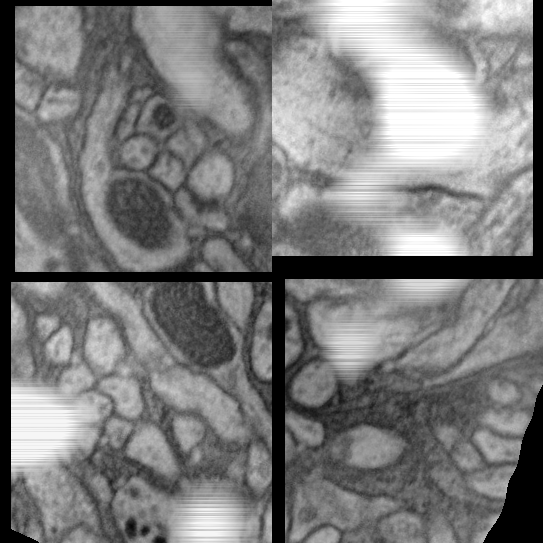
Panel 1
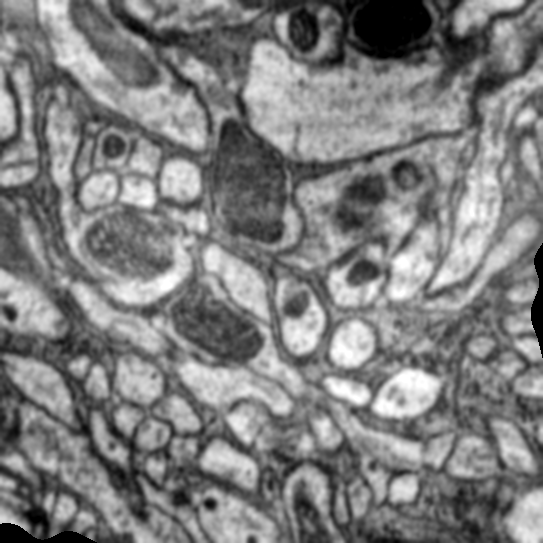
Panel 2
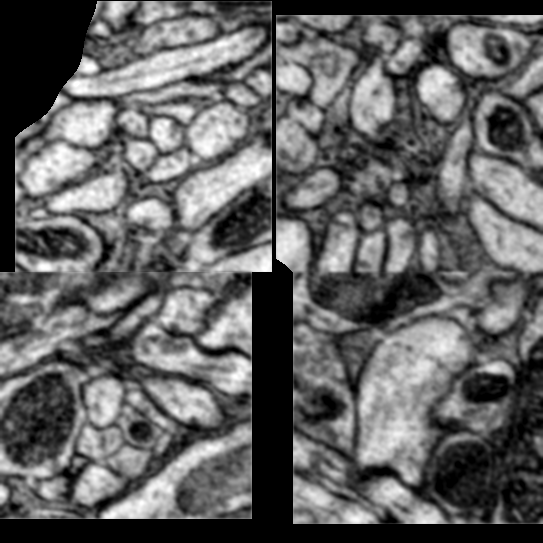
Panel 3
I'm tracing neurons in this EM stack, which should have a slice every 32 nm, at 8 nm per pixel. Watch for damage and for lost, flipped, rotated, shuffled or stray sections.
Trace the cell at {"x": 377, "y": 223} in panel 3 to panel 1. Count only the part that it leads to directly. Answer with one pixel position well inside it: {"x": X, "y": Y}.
{"x": 465, "y": 457}

